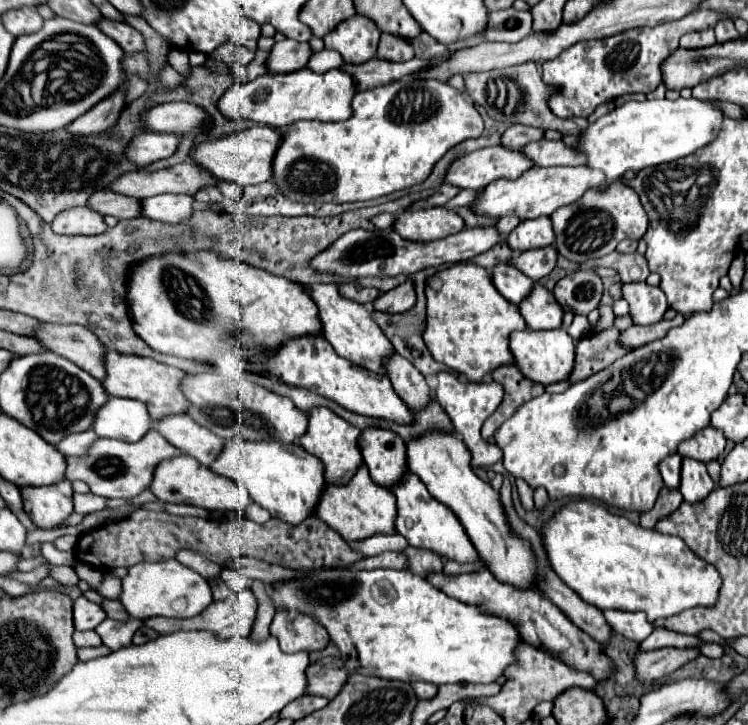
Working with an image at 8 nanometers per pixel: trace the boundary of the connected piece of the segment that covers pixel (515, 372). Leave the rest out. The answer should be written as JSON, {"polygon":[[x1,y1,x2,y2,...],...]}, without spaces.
{"polygon":[[513,363,501,365,495,371,491,371,491,379,503,383,505,397,503,397,503,403,497,407,497,411,491,415,491,419,487,419,487,423,483,425,483,439,491,439,493,431,497,431,497,427,505,419,509,419,523,403,527,403,533,397,543,395,545,391,543,385,531,383,529,379,525,379]]}

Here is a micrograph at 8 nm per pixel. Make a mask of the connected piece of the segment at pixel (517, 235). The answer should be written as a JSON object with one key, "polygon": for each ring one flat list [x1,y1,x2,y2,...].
{"polygon":[[547,217,521,221,519,227,515,227,515,231,507,235,507,245,513,253,547,247,547,245,553,245,553,241,555,241,555,233,551,227,551,219]]}

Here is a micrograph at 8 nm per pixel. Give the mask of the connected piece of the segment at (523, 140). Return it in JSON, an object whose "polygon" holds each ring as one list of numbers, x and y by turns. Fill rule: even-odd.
{"polygon":[[511,125,503,135,503,145,511,149,523,149,531,141,543,139,545,131,529,127,529,125]]}

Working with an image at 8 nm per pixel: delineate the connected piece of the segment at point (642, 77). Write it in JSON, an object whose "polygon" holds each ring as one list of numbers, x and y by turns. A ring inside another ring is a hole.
{"polygon":[[699,9,679,21,663,23,659,27,637,27,607,39,579,41,571,45,555,59,543,63,543,81,555,91,553,97,547,99,549,109,561,119,589,117,597,105,615,101,621,95,655,91,663,83,661,63,679,47,679,39,687,33,715,27,723,19,729,19,729,15]]}

